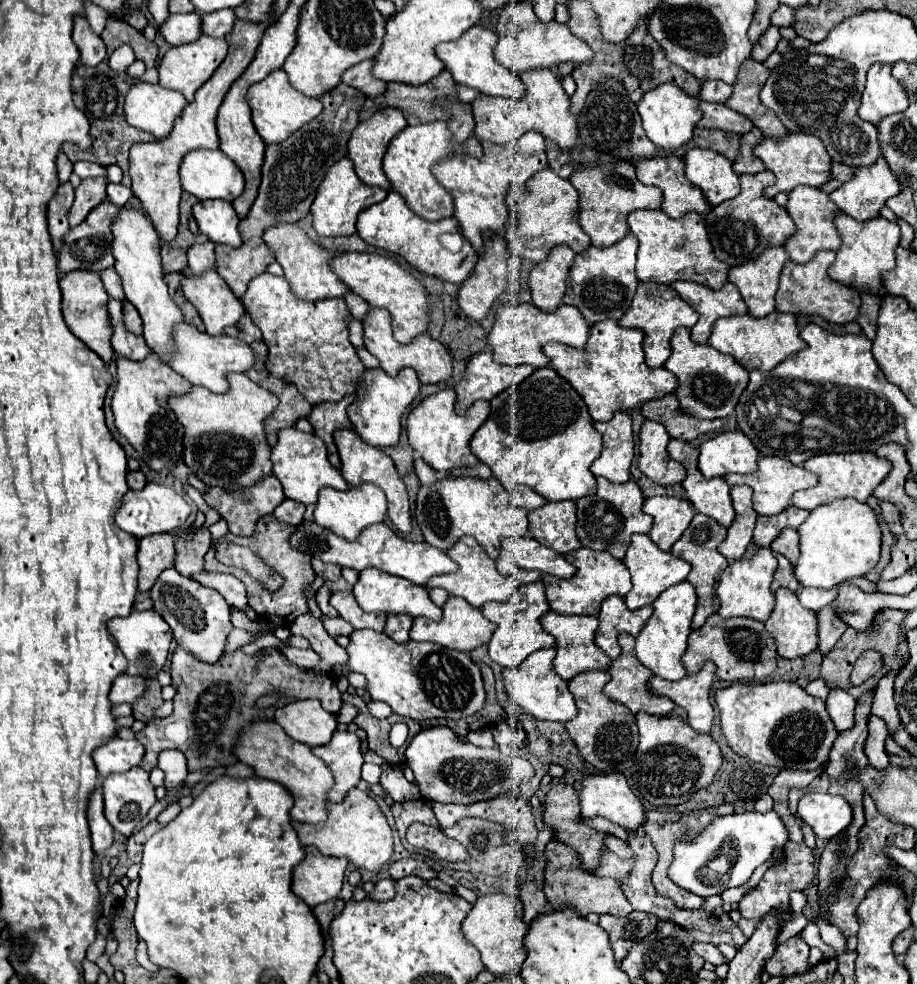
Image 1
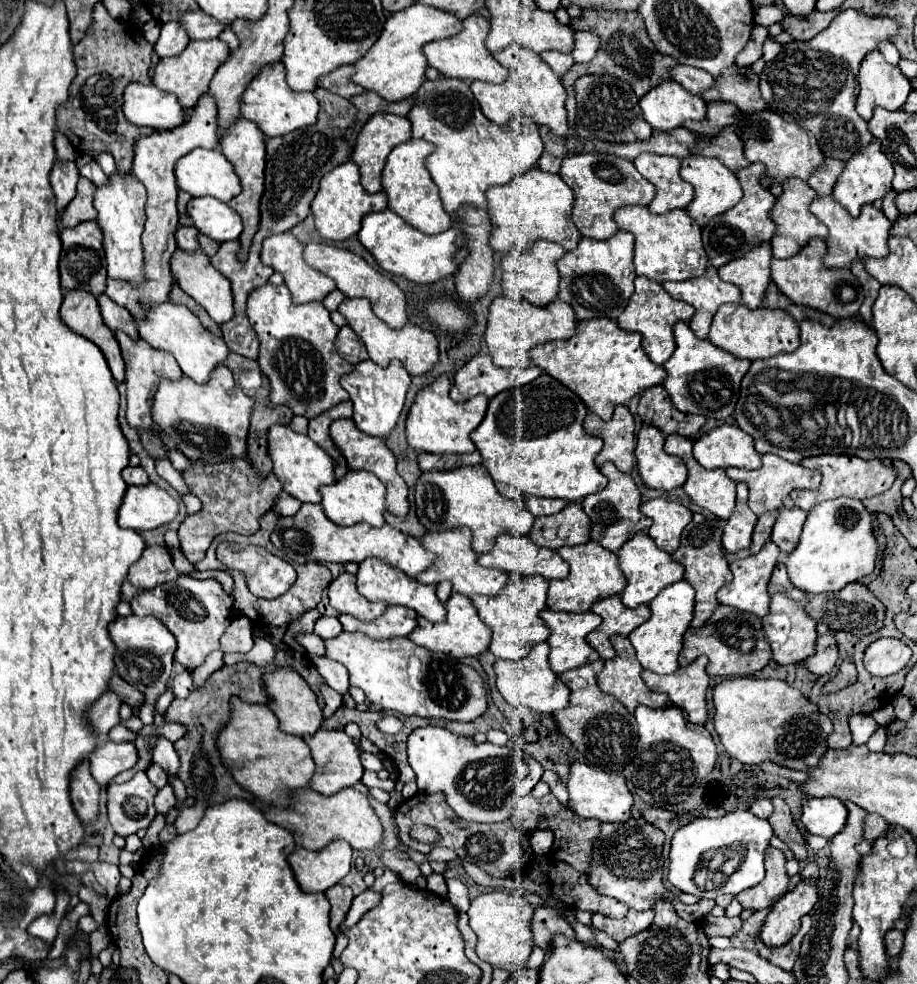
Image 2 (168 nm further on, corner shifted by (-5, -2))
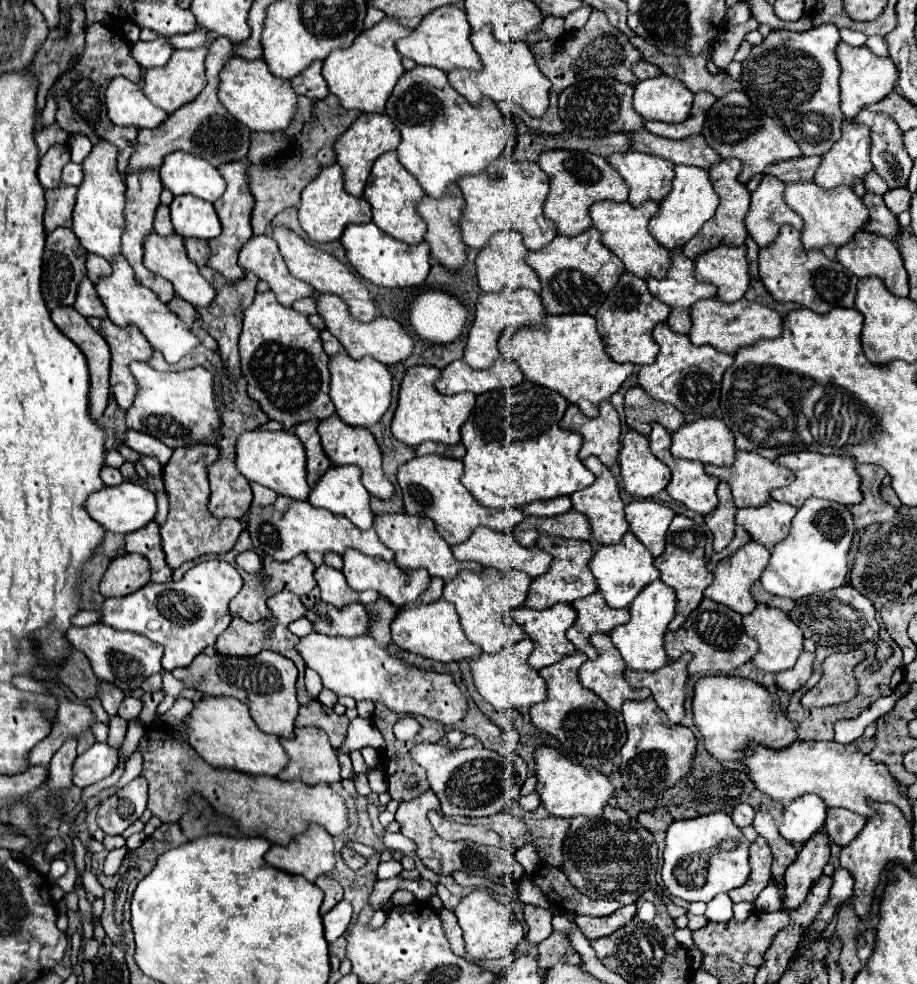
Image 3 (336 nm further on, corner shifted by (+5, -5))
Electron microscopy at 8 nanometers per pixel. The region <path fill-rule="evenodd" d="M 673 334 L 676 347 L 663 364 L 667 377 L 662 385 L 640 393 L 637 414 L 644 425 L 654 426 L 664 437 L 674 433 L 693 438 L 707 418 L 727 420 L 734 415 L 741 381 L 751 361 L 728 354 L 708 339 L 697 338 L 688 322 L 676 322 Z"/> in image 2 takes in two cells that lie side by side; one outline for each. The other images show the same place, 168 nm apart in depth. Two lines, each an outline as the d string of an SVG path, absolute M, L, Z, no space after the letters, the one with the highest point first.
M676 322L673 334L676 347L663 364L667 377L662 384L671 402L680 412L700 414L705 419L727 420L734 415L741 381L751 361L728 354L708 339L697 338L688 322Z
M663 385L651 386L640 395L637 408L639 418L644 425L660 430L664 437L674 433L693 438L705 424L706 419L700 414L680 412L671 402Z

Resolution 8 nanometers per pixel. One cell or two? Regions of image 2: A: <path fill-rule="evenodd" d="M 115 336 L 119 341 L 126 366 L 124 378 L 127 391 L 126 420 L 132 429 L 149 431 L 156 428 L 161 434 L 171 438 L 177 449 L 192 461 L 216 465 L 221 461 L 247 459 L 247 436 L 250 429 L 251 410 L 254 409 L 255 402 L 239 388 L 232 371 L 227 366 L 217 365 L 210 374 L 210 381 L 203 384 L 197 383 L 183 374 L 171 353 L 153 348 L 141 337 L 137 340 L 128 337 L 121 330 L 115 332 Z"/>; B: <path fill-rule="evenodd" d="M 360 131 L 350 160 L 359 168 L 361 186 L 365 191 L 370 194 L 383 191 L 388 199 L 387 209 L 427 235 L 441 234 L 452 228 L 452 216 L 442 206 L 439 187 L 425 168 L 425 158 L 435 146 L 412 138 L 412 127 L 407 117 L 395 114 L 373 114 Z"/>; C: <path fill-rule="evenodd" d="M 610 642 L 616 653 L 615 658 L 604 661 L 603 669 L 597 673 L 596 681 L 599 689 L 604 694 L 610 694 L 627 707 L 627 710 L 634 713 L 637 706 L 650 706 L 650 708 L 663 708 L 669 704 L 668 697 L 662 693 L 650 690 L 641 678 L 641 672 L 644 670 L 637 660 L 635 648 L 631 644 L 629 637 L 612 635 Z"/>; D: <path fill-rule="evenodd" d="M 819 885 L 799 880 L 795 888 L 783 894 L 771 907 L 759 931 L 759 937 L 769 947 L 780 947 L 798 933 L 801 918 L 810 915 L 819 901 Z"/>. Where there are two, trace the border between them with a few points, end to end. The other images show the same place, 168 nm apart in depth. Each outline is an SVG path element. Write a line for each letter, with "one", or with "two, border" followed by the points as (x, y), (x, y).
A: two, border (182, 373), (176, 380), (164, 377), (158, 383), (150, 409), (150, 417), (155, 427)
B: two, border (411, 138), (399, 143), (386, 156), (380, 173), (382, 190)
C: one
D: one

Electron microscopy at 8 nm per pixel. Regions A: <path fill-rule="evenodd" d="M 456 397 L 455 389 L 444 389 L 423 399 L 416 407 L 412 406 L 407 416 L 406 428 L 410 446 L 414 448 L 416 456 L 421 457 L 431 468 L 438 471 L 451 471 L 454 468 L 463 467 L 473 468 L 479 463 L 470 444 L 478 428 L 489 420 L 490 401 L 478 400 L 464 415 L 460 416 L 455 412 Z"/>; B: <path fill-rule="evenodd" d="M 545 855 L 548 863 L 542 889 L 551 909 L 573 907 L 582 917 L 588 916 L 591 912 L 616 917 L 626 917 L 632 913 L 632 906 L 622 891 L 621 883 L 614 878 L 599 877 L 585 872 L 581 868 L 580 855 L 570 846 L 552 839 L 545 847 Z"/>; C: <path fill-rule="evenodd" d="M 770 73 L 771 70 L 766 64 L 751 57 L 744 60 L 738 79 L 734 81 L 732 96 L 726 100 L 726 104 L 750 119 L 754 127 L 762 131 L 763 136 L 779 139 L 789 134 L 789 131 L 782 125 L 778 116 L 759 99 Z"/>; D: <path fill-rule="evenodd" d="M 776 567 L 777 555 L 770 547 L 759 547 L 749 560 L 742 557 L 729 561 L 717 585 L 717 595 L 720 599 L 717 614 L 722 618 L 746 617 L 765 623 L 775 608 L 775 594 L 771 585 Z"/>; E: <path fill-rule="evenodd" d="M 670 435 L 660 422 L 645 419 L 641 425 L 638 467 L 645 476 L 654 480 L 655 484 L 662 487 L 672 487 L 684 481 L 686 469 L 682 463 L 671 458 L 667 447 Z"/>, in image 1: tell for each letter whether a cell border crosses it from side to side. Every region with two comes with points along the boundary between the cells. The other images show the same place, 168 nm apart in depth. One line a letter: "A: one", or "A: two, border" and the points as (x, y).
A: one
B: one
C: one
D: one
E: one

